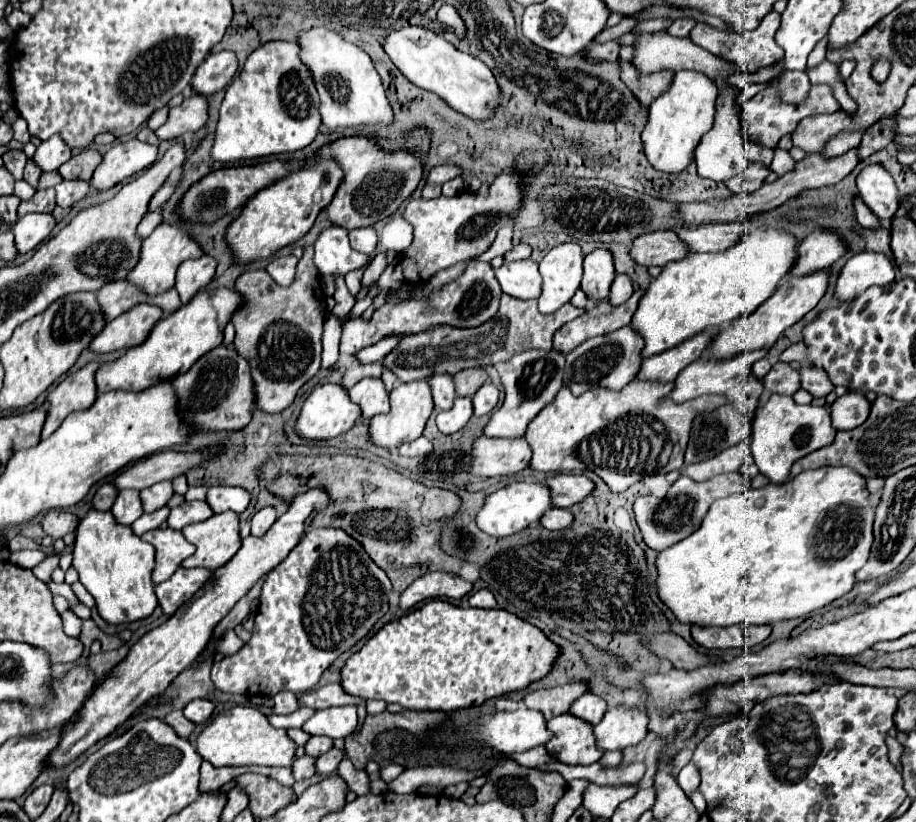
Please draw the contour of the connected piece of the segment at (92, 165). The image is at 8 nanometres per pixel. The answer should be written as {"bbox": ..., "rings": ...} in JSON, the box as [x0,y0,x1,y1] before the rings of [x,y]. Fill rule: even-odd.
{"bbox":[59,149,101,181],"rings":[[[85,149],[79,155],[73,155],[67,163],[63,163],[63,167],[59,169],[59,175],[63,179],[83,179],[89,181],[91,173],[97,169],[101,161],[101,153],[95,149]]]}

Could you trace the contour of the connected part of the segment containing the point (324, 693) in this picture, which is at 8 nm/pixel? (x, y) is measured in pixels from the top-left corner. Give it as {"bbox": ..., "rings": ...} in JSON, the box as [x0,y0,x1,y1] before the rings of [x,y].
{"bbox":[299,683,361,709],"rings":[[[331,683],[331,685],[319,687],[315,691],[307,691],[299,697],[299,701],[311,709],[327,709],[333,705],[357,705],[357,703],[361,703],[361,699],[343,693],[339,683]]]}

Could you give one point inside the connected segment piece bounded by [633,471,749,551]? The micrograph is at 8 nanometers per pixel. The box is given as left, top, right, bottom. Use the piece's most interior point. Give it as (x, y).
(663, 521)

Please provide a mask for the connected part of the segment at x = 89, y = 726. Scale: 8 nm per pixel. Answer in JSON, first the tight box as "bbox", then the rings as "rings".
{"bbox":[49,489,327,765],"rings":[[[309,489],[289,505],[287,513],[273,523],[269,533],[265,533],[263,537],[245,537],[235,557],[227,561],[227,565],[213,571],[213,579],[207,583],[205,589],[201,589],[189,603],[181,605],[177,613],[169,617],[161,627],[145,633],[131,647],[129,655],[119,663],[119,677],[111,677],[107,685],[101,685],[101,689],[87,699],[79,717],[65,727],[59,747],[49,757],[49,765],[69,765],[87,749],[91,749],[97,741],[111,735],[151,697],[163,693],[171,685],[171,681],[199,657],[199,653],[209,643],[215,625],[233,609],[233,605],[257,583],[259,577],[275,569],[289,555],[289,551],[299,543],[303,531],[307,529],[305,521],[311,521],[315,511],[323,509],[323,505],[327,505],[327,495],[323,493],[323,489]]]}

